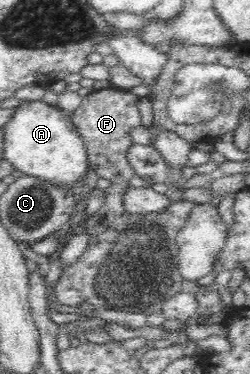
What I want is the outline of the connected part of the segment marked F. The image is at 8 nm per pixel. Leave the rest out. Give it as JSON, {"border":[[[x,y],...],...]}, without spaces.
{"border":[[[110,87],[106,91],[98,91],[85,97],[79,109],[70,115],[76,131],[85,143],[91,169],[98,177],[112,181],[100,209],[89,215],[77,228],[79,232],[88,234],[88,237],[96,237],[108,231],[109,227],[114,225],[114,221],[125,212],[122,193],[128,189],[128,180],[134,175],[134,170],[126,159],[126,151],[132,145],[128,133],[134,127],[141,125],[136,98],[137,96],[132,95],[128,90],[122,91],[119,88]]]}

